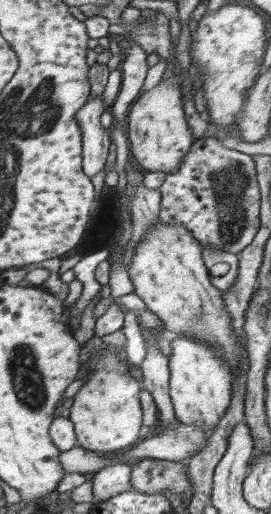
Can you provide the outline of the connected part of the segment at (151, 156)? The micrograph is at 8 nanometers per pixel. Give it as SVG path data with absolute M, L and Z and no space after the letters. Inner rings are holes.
M175 76L166 78L148 92L138 95L136 102L130 106L127 117L129 149L134 159L150 173L178 173L196 140L192 129L186 124L181 87Z

